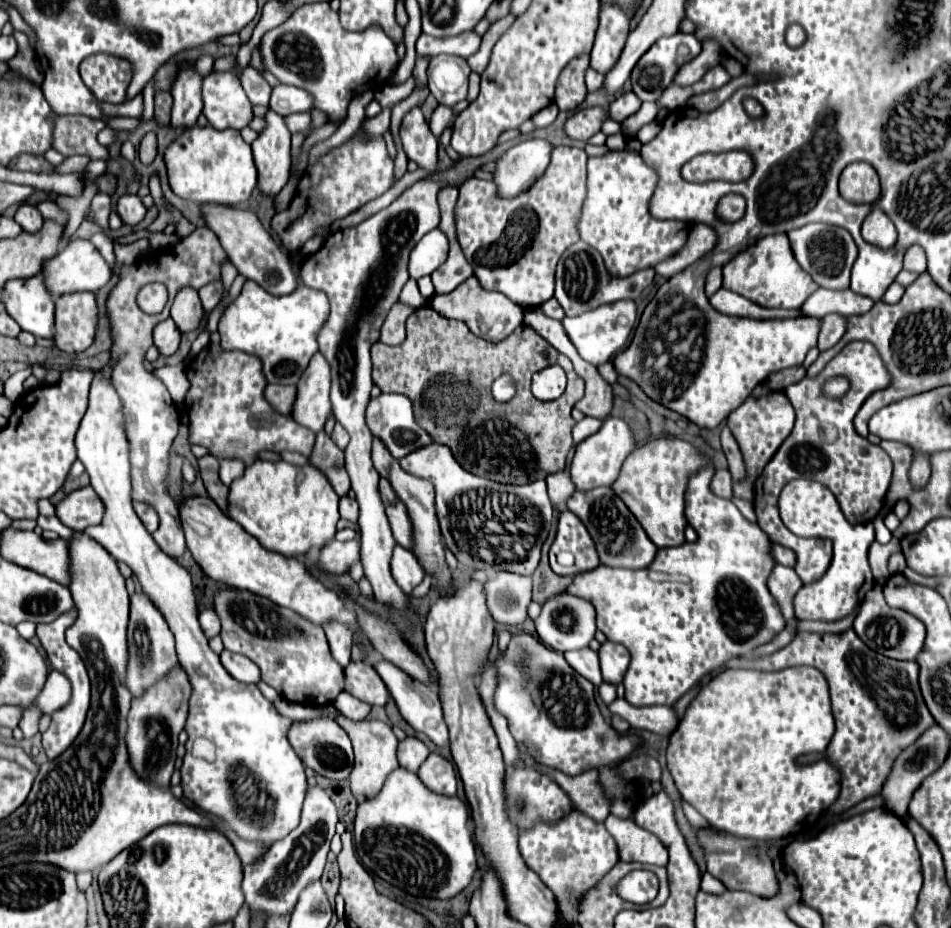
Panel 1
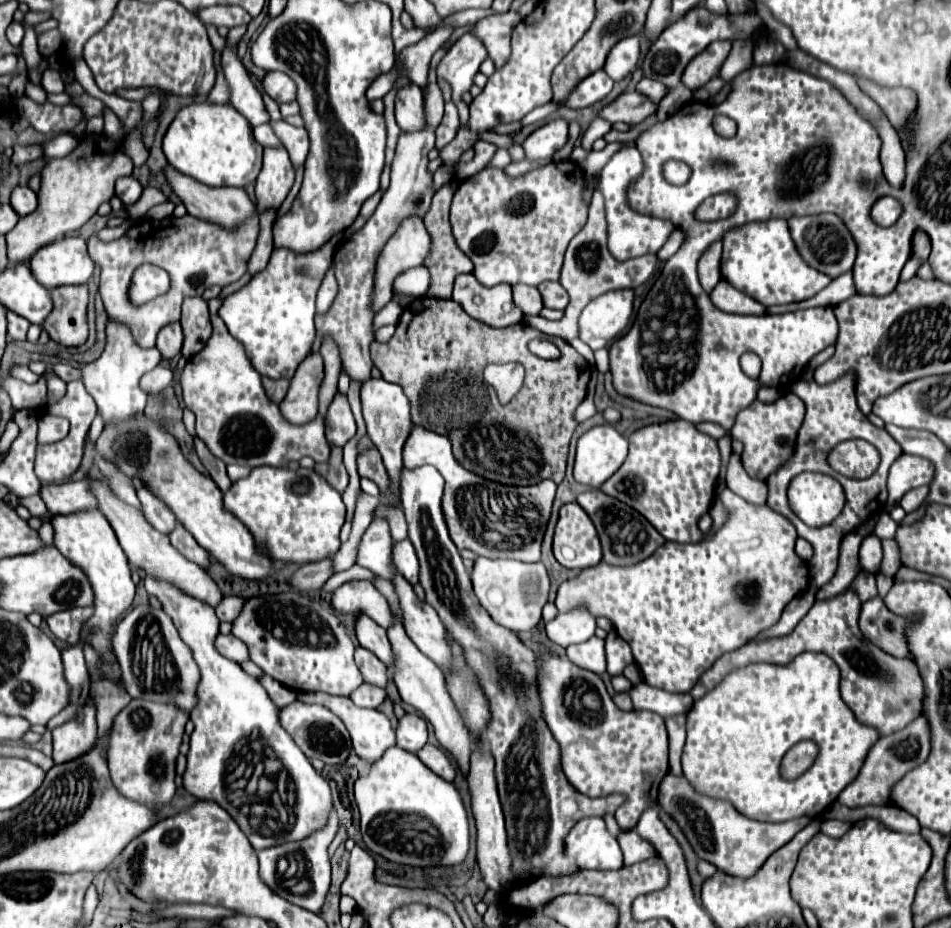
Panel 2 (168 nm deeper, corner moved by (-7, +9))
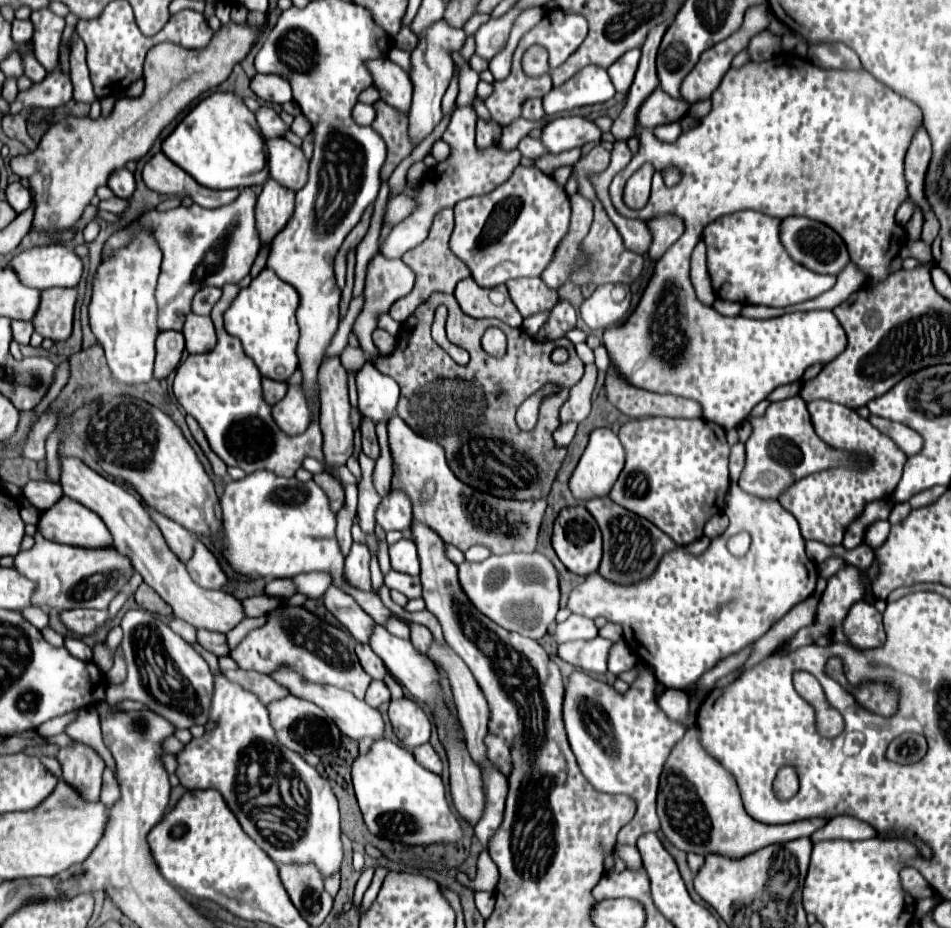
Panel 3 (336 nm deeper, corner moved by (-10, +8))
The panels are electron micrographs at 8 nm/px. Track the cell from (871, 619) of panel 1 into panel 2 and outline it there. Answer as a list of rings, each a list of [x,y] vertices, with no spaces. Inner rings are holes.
[[[877,596],[861,604],[859,612],[859,630],[869,640],[875,642],[883,652],[895,658],[907,658],[907,642],[905,642],[905,618],[895,616]]]

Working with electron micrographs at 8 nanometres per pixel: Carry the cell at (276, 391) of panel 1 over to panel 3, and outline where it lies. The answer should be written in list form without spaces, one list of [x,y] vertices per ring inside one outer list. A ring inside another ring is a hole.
[[[266,377],[262,379],[262,391],[264,391],[264,399],[266,399],[268,405],[278,403],[286,395],[286,389],[288,389],[286,383],[272,381],[272,379],[266,379]]]

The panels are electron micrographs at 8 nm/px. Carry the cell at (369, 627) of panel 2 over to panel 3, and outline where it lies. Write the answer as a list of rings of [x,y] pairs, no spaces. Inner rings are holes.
[[[332,585],[324,595],[324,605],[352,633],[358,643],[370,643],[376,623],[346,591]]]

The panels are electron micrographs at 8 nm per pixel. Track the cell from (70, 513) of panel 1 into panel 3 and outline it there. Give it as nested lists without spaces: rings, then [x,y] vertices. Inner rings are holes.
[[[30,481],[24,485],[24,497],[38,509],[38,511],[46,511],[50,509],[54,503],[58,503],[64,495],[60,483],[52,483],[52,481]]]

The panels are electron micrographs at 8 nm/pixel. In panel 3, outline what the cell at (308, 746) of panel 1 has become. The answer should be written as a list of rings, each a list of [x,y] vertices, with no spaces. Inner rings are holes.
[[[288,695],[286,699],[270,703],[268,711],[270,711],[270,723],[272,723],[280,743],[284,743],[286,747],[290,747],[292,751],[296,751],[300,755],[314,753],[314,755],[322,757],[322,755],[336,751],[342,743],[342,733],[336,727],[336,723],[318,705],[314,705],[310,701]]]

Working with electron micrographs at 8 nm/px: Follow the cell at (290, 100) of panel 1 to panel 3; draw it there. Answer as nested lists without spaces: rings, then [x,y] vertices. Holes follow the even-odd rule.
[[[258,73],[252,79],[252,91],[264,99],[264,101],[272,101],[272,103],[286,103],[292,101],[292,87],[286,79],[278,77],[278,75],[262,75]]]

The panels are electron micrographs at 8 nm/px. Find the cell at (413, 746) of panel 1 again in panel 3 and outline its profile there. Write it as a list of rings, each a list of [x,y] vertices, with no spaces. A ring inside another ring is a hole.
[[[394,699],[390,701],[390,721],[394,727],[396,737],[406,749],[414,749],[418,745],[424,745],[430,739],[432,723],[424,709],[412,701],[412,699]]]

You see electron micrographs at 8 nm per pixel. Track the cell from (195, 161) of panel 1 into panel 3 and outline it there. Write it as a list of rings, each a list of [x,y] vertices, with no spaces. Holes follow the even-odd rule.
[[[212,93],[210,97],[202,99],[170,133],[170,137],[164,139],[162,151],[166,157],[182,167],[188,175],[198,179],[204,187],[210,189],[244,189],[252,185],[262,185],[268,177],[268,165],[266,165],[266,151],[264,151],[264,137],[258,131],[258,125],[254,123],[254,113],[244,105],[240,97],[234,93]]]

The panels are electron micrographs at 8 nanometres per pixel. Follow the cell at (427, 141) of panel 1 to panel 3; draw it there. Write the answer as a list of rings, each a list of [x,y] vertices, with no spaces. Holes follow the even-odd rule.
[[[390,59],[386,63],[370,63],[370,71],[374,71],[374,85],[378,87],[382,101],[400,113],[408,113],[414,93],[410,77]]]

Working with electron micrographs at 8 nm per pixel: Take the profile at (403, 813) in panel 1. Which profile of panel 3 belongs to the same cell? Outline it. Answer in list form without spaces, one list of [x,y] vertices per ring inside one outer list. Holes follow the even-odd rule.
[[[388,739],[374,743],[368,755],[360,755],[352,763],[352,781],[364,823],[372,835],[410,847],[436,843],[456,845],[462,841],[464,831],[446,801],[440,775],[424,769],[408,749]]]

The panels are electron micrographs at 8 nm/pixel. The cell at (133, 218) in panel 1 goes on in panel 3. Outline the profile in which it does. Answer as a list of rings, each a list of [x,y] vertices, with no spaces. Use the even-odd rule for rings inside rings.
[[[118,169],[118,171],[114,171],[114,175],[110,175],[108,187],[114,191],[116,197],[130,199],[136,191],[136,181],[128,169]]]

